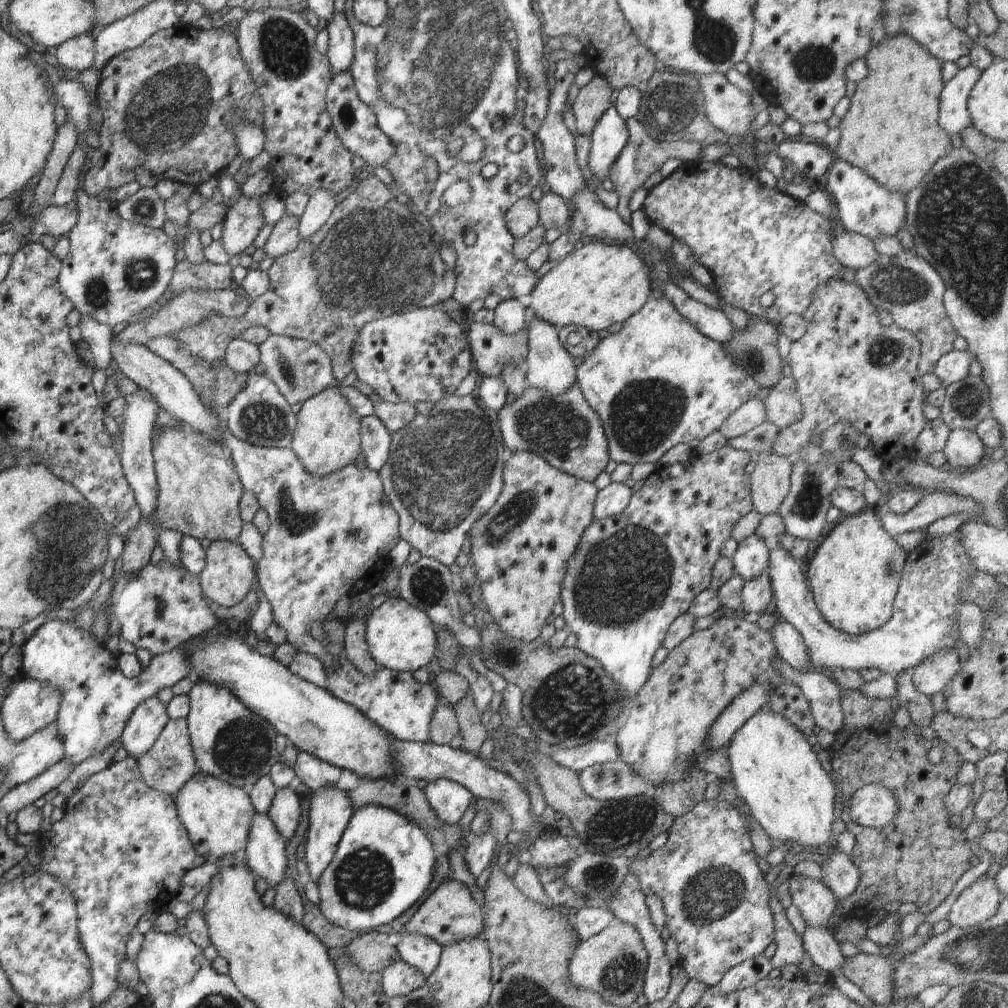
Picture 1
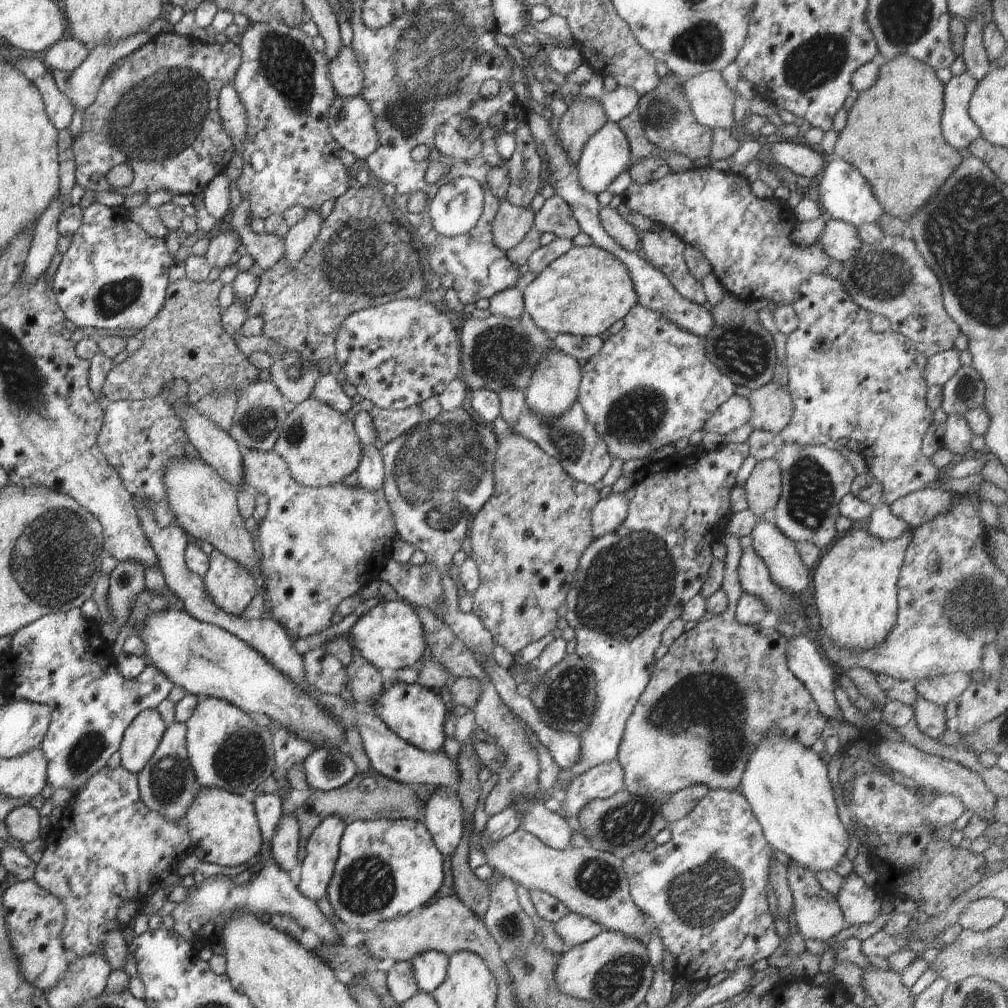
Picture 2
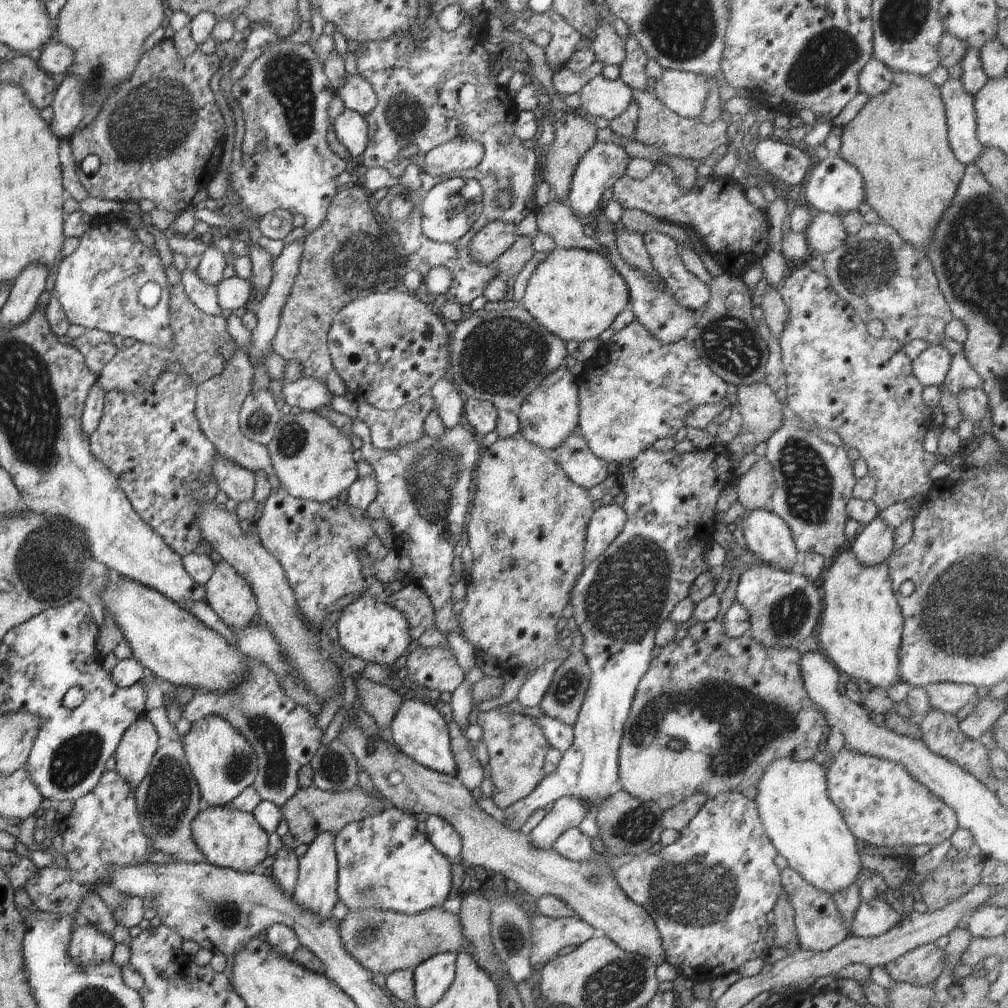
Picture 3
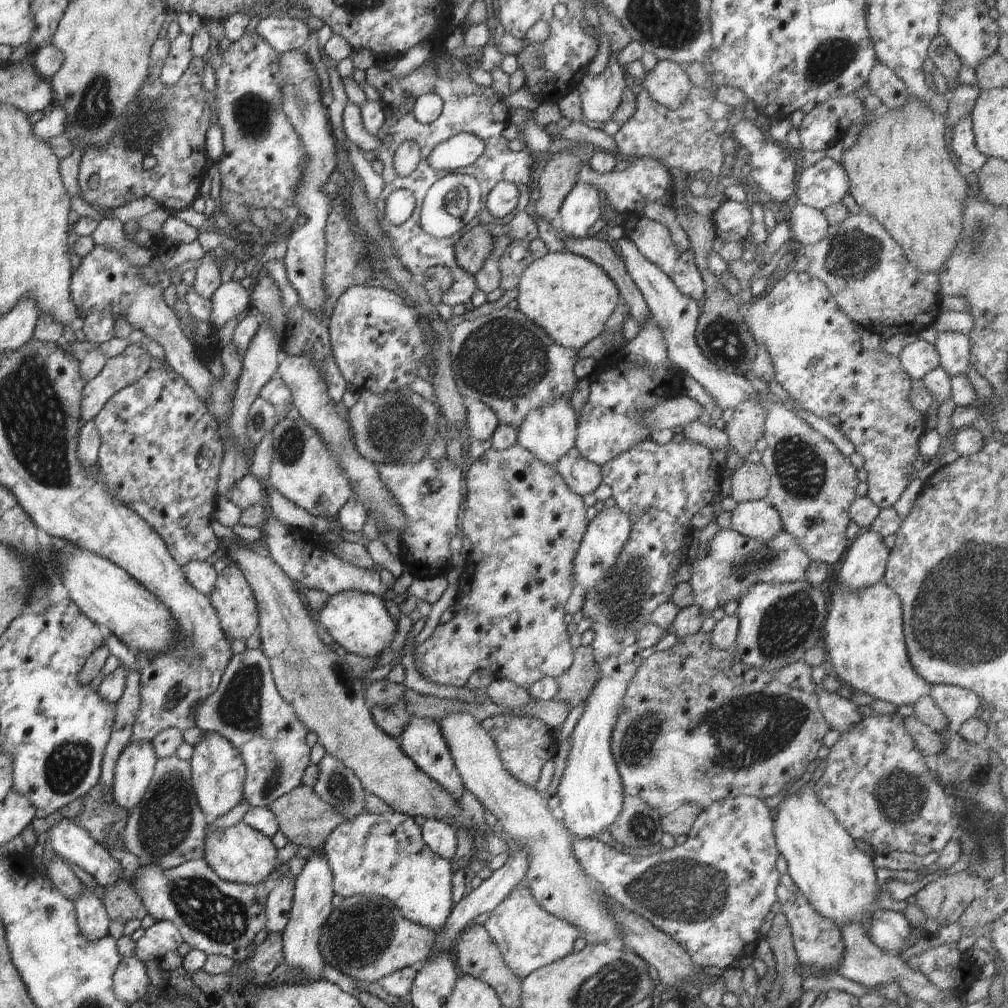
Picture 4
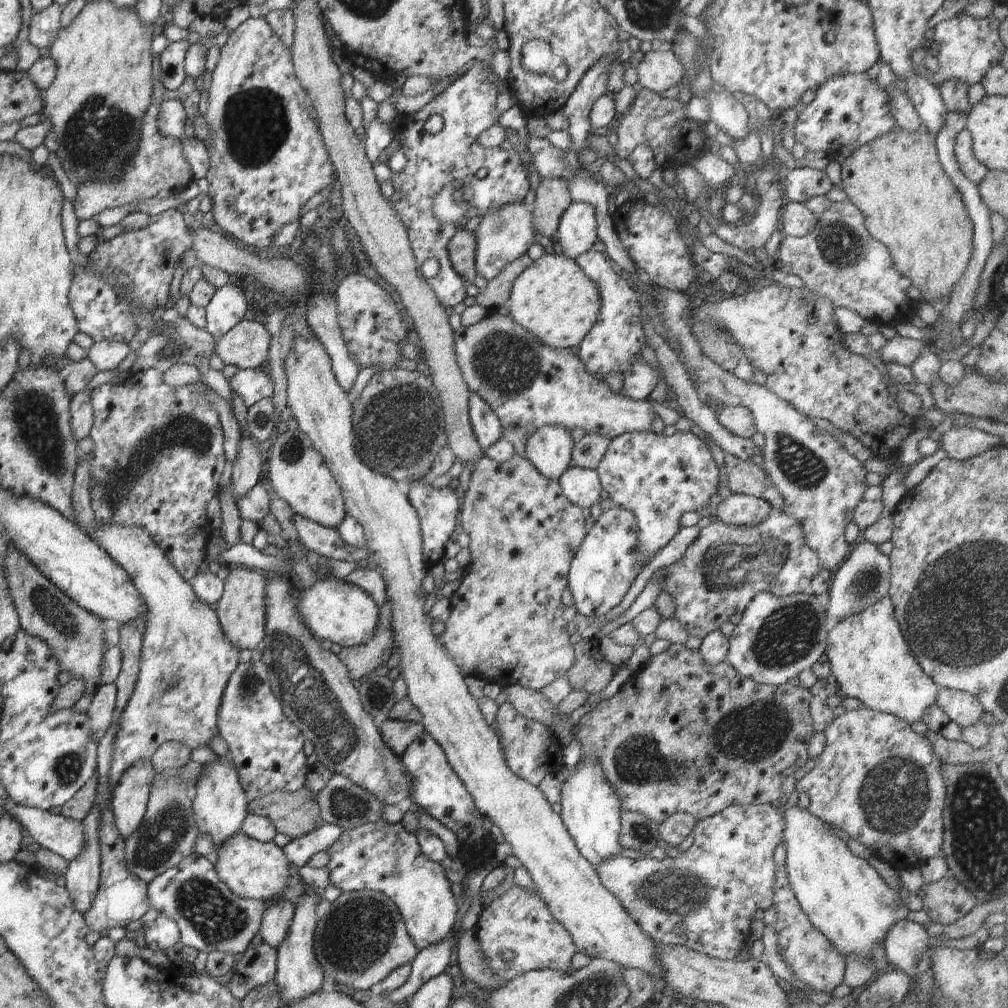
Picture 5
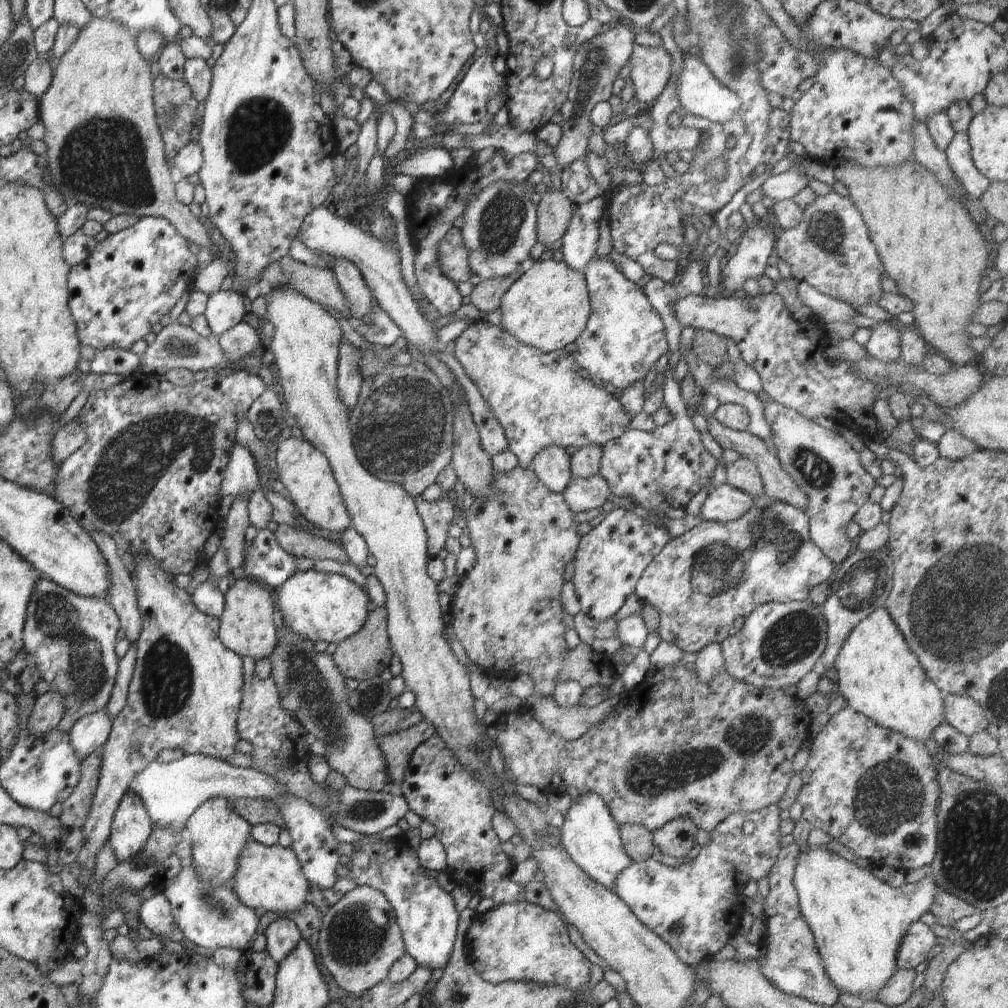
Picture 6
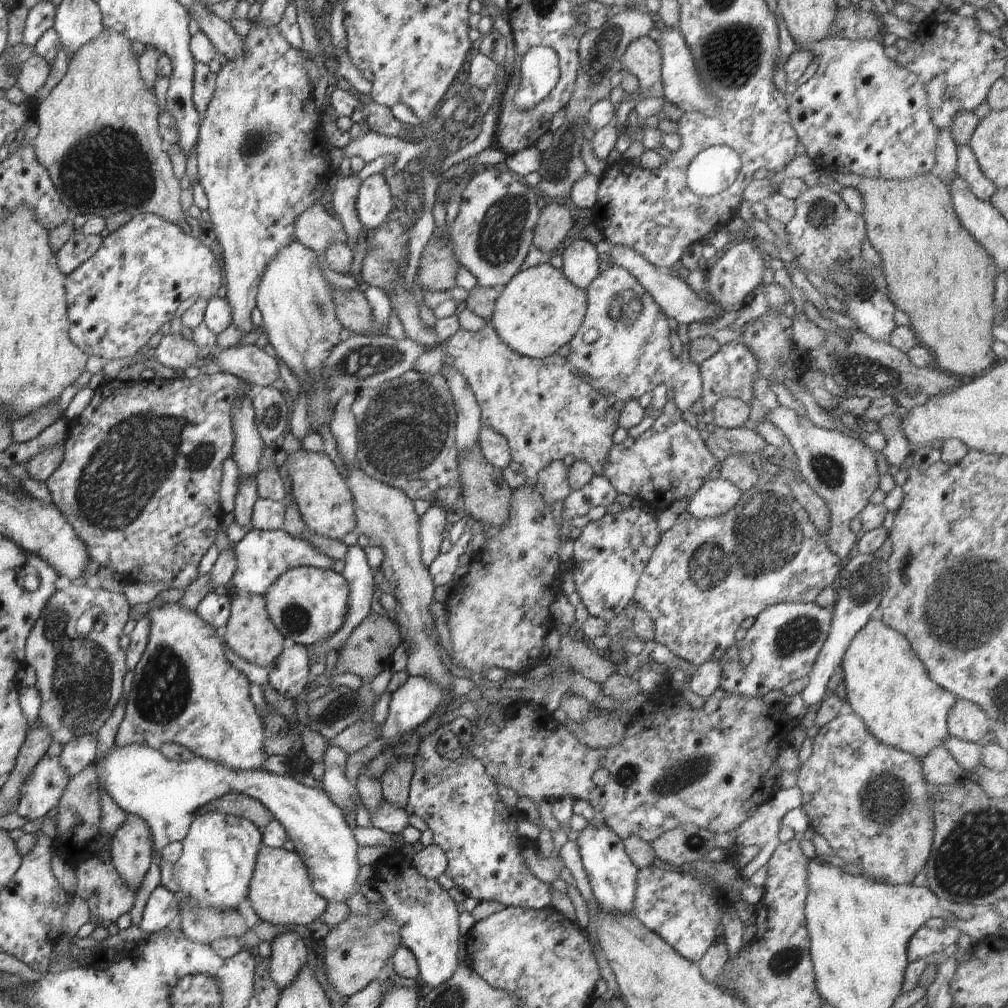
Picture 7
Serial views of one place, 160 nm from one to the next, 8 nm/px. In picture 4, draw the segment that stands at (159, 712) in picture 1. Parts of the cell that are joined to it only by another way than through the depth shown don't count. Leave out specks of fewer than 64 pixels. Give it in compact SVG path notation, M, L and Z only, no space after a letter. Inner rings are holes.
M130 741L120 753L114 769L111 791L115 801L129 814L142 800L149 782L157 756L150 741Z

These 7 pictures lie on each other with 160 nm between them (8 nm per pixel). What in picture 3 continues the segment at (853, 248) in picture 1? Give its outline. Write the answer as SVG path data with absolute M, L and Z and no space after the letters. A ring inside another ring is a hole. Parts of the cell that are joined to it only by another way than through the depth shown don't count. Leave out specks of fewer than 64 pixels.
M824 211L813 212L813 219L804 234L813 255L831 253L849 237L841 216Z

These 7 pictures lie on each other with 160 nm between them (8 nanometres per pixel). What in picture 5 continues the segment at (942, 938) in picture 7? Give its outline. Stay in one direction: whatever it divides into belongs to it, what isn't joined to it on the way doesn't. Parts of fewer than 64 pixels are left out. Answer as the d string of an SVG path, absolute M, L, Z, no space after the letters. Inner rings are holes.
M907 918L895 922L888 929L883 943L891 968L903 970L910 979L919 973L917 964L926 958L929 934L921 924Z

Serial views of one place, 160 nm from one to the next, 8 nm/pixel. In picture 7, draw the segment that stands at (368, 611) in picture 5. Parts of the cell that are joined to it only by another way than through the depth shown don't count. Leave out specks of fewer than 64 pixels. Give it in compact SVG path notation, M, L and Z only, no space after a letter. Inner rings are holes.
M298 567L290 569L280 575L263 596L272 624L280 631L284 640L294 640L296 644L305 646L316 645L338 632L344 624L349 607L349 589L347 580L332 569L319 569L316 567Z

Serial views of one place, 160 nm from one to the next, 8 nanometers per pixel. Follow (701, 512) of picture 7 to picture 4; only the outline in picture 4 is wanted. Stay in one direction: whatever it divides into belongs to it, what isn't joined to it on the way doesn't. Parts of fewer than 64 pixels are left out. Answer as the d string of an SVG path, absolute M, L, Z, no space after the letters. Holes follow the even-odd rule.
M764 499L738 502L736 508L731 511L731 516L731 529L760 542L772 540L783 530L778 512Z

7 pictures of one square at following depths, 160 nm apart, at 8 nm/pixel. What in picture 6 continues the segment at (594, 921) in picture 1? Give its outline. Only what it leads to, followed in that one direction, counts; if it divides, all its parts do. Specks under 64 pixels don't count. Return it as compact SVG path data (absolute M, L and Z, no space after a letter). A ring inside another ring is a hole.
M527 901L499 904L473 918L465 936L467 961L492 984L532 981L562 985L573 990L586 986L592 963L570 941L568 927L559 913Z

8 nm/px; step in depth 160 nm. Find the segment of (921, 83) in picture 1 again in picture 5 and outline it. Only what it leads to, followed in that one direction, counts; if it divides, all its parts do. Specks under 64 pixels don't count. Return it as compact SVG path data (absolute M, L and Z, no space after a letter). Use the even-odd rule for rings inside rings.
M924 126L919 131L894 127L891 132L854 150L844 160L840 186L848 200L865 216L868 232L888 247L895 267L922 291L922 300L932 306L936 306L943 296L943 302L948 302L952 287L963 277L973 251L973 222L959 190L944 172L935 138Z

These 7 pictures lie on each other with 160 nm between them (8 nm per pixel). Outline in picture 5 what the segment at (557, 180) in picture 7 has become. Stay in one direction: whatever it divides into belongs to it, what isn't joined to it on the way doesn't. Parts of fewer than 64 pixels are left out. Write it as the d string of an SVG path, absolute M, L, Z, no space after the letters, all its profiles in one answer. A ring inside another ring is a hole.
M618 54L606 55L600 58L595 65L588 69L572 94L568 97L566 104L561 108L561 113L568 119L568 134L576 149L586 148L586 144L590 139L588 132L592 128L589 121L589 114L596 99L606 94L606 72L610 63L618 58Z

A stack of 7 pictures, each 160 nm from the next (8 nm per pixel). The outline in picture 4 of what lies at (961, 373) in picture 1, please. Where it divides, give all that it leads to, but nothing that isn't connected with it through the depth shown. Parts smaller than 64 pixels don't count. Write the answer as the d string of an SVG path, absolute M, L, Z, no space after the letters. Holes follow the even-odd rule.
M922 340L906 345L898 354L897 360L911 379L922 379L930 370L941 366L934 345Z

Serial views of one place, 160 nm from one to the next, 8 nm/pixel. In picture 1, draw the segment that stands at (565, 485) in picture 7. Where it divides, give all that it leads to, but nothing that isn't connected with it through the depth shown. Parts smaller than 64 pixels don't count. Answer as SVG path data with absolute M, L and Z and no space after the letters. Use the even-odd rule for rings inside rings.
M529 312L527 345L528 354L525 358L527 371L525 372L528 386L542 389L544 393L551 395L562 394L569 389L577 379L577 367L574 365L574 357L562 346L558 336L558 329L544 319L538 318L533 312Z

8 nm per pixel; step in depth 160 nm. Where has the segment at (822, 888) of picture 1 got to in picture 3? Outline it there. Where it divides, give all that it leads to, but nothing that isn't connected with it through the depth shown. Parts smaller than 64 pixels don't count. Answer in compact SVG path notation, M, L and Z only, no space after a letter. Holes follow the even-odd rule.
M792 867L781 870L781 886L795 912L795 925L801 950L826 951L840 944L850 934L832 896L806 882Z

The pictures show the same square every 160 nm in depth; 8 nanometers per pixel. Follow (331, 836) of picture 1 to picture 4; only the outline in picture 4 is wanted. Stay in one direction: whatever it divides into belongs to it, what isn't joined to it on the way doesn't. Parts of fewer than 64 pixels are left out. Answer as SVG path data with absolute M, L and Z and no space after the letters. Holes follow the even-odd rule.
M319 850L319 853L312 853L306 859L302 871L295 877L293 905L289 912L290 920L282 934L285 961L304 971L310 981L322 978L321 972L325 962L320 952L319 940L322 926L335 909L332 906L332 896L334 895L333 872L327 856L323 850Z

